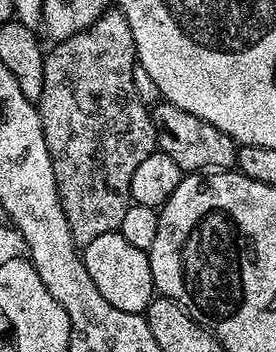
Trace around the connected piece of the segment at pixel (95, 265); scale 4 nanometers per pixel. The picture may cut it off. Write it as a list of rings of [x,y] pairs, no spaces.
[[[110,231],[90,241],[87,247],[82,248],[81,254],[85,269],[89,269],[89,277],[93,277],[93,285],[101,289],[101,297],[105,297],[109,305],[134,315],[146,312],[157,295],[148,252],[137,249],[137,245],[129,245],[129,241],[125,241],[118,231]]]

